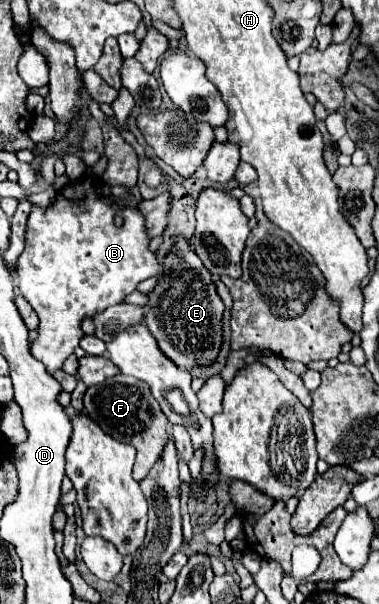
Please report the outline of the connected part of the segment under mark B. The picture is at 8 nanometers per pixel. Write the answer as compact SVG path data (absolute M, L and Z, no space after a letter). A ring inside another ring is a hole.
M83 175L83 179L75 187L65 187L49 207L33 207L29 215L27 245L17 261L17 289L31 303L41 321L37 329L39 335L29 345L31 355L39 359L53 375L57 369L61 369L63 361L73 353L73 349L85 335L81 331L81 321L85 317L93 317L95 313L111 305L123 303L125 295L133 293L139 281L159 275L161 263L149 251L149 237L145 231L143 215L137 209L113 207L97 193L97 179L91 175ZM117 213L121 213L123 217L121 225L115 223Z

